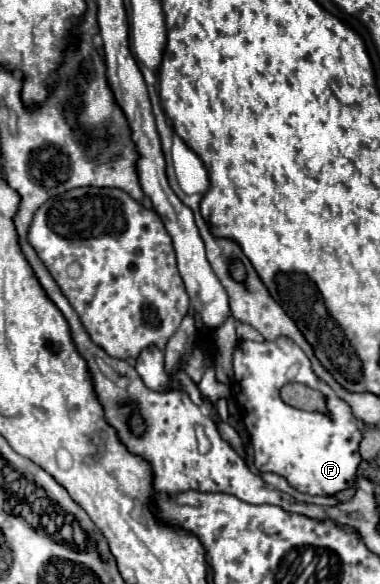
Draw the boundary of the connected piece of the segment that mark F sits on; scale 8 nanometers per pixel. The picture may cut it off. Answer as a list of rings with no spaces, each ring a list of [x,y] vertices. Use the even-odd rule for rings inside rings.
[[[285,336],[271,342],[241,342],[235,348],[233,366],[235,398],[245,416],[243,422],[251,438],[255,468],[283,476],[297,492],[311,496],[335,496],[351,488],[361,464],[359,442],[363,430],[359,428],[359,420],[351,414],[351,408],[313,374],[303,350]],[[289,382],[301,382],[319,390],[325,396],[327,414],[303,412],[285,404],[279,390]]]

